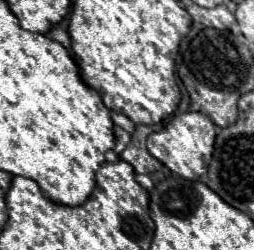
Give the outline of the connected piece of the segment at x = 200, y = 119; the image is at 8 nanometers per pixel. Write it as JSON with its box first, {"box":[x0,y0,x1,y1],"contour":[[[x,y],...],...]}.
{"box":[147,111,215,181],"contour":[[[197,111],[173,115],[171,121],[161,131],[155,131],[147,137],[149,153],[155,159],[159,159],[165,167],[169,167],[173,173],[189,181],[195,181],[207,175],[207,167],[213,157],[213,145],[215,145],[215,123],[207,115]]]}

